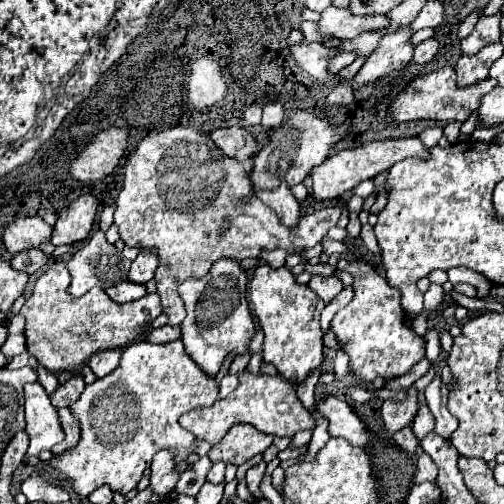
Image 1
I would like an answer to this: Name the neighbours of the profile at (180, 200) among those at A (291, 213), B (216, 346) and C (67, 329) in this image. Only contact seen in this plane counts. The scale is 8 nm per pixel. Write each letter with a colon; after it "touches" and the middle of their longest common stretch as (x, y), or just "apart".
A: touches (275, 212)
B: touches (198, 277)
C: touches (160, 301)

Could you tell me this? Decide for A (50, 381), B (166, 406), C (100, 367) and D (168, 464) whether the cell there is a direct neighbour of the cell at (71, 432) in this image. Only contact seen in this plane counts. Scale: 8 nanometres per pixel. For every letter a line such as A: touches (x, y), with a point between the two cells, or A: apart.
A: apart
B: touches (79, 433)
C: apart
D: apart

